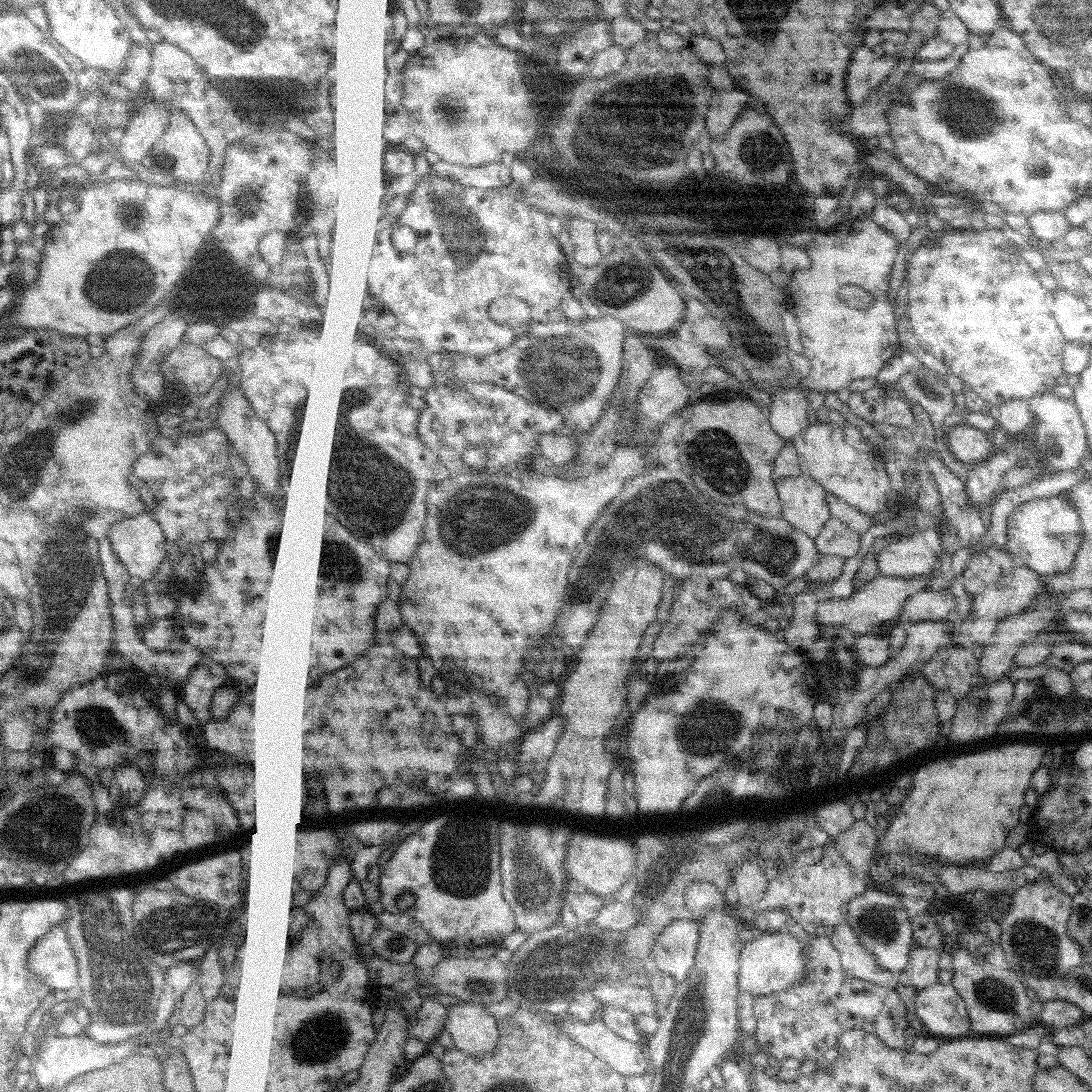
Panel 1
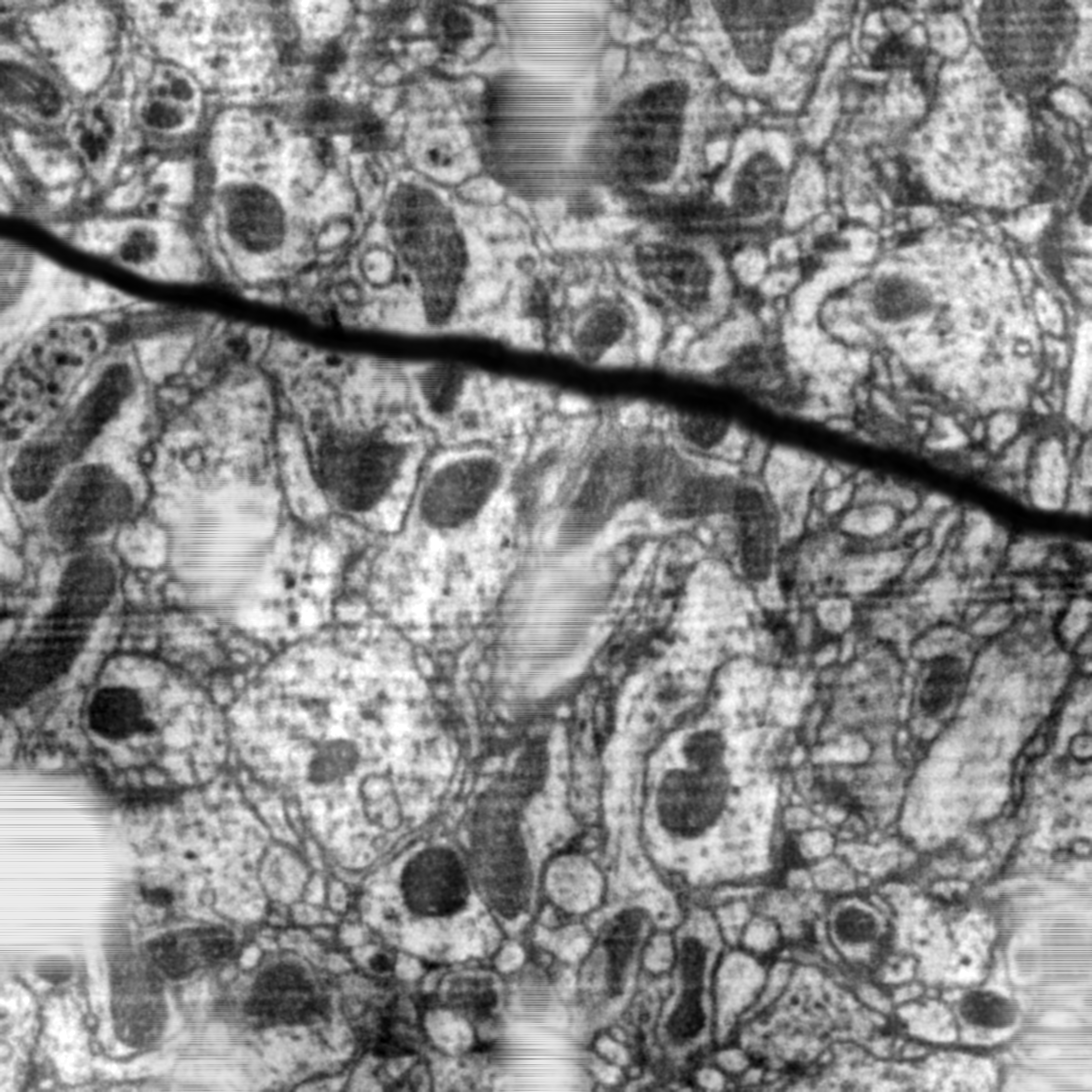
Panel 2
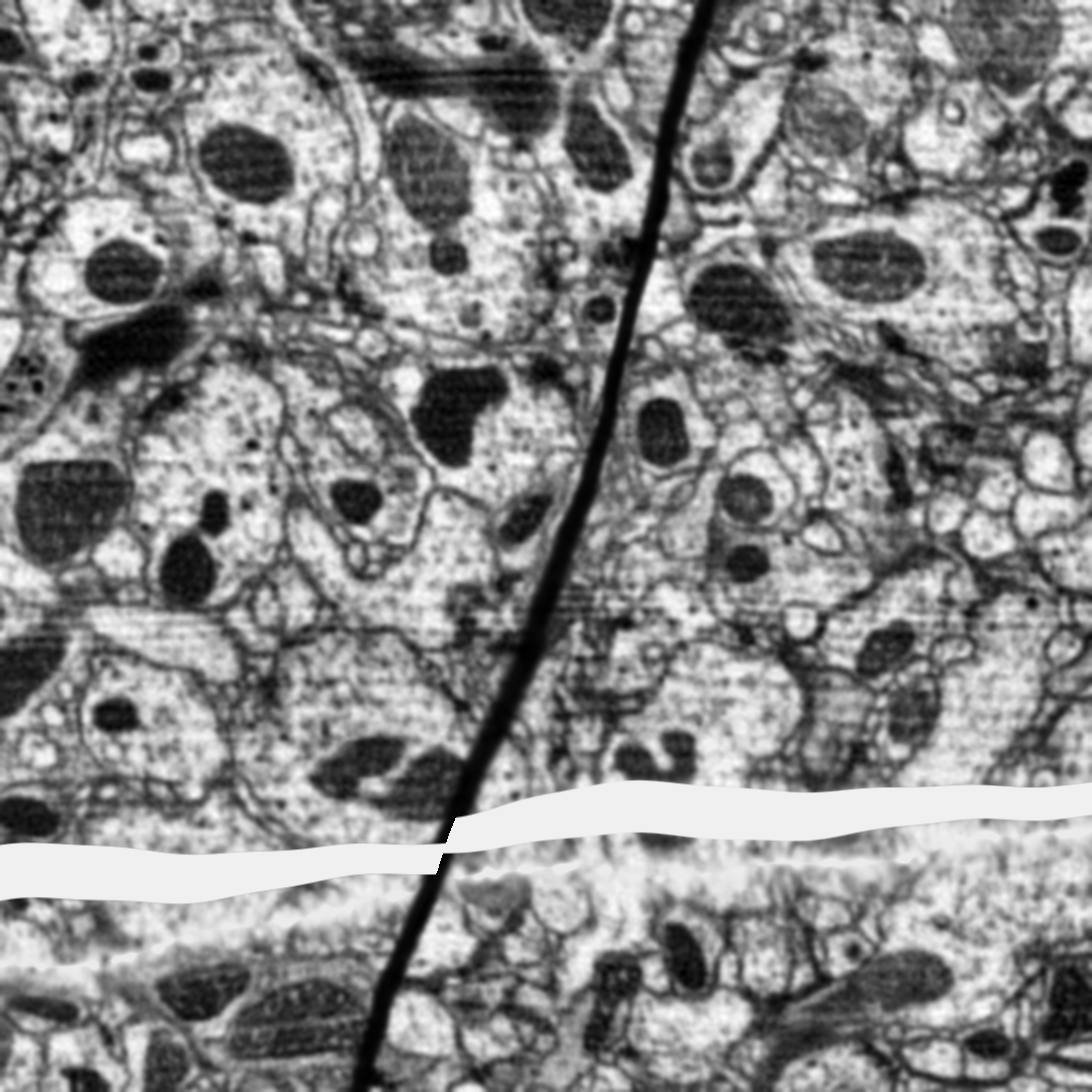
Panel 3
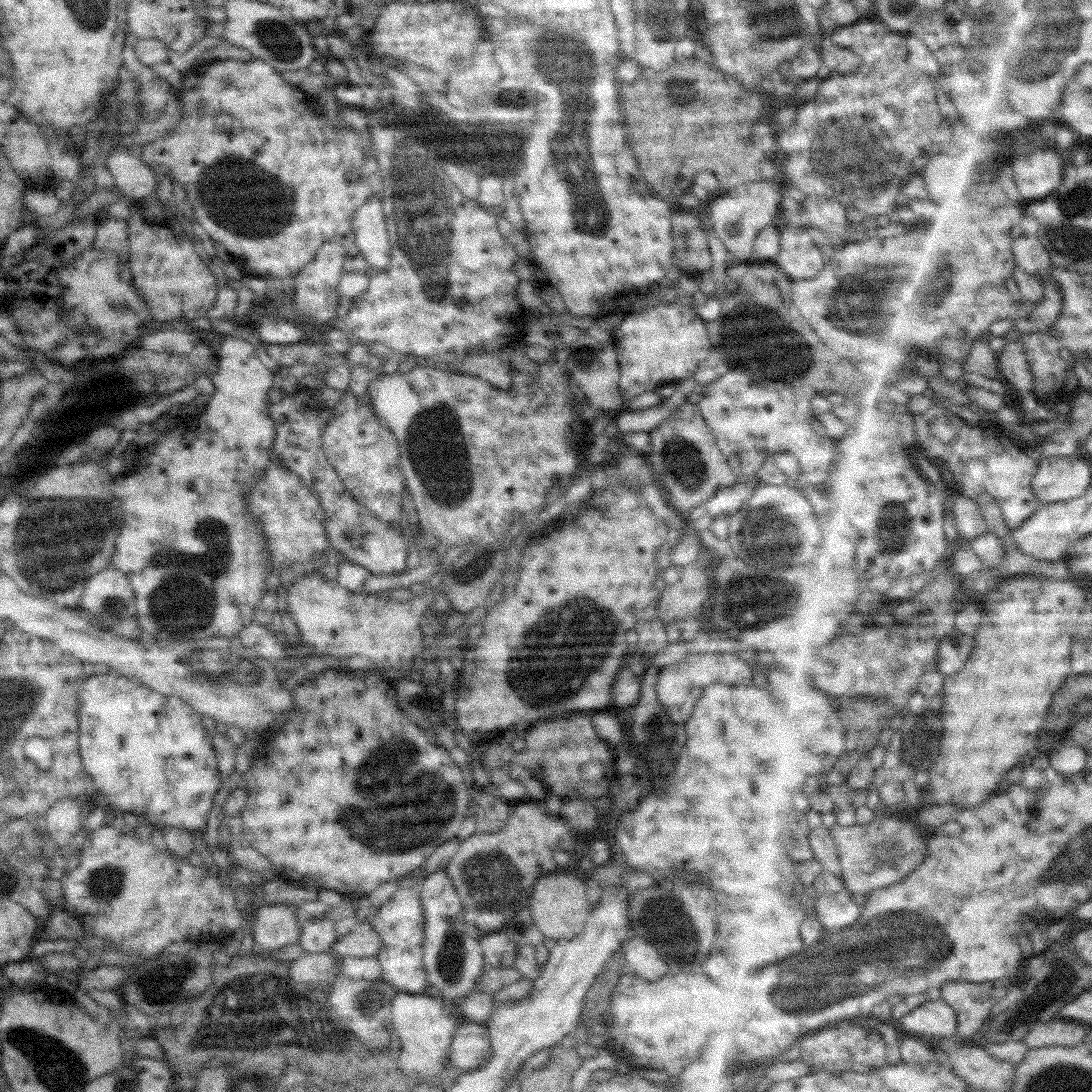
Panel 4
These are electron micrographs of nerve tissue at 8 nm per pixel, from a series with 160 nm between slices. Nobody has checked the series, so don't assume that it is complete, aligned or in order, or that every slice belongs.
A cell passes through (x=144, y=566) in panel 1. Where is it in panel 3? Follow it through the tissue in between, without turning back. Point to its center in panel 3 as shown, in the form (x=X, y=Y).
(x=120, y=556)

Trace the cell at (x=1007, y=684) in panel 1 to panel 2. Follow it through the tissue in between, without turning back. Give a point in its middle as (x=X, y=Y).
(x=939, y=689)

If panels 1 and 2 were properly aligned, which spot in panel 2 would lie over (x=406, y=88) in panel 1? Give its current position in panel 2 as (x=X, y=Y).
(x=380, y=99)

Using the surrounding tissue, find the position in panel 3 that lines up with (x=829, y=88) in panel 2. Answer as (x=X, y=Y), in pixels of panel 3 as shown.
(x=801, y=53)

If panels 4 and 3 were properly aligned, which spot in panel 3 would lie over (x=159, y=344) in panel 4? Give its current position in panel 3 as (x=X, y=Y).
(x=157, y=314)

